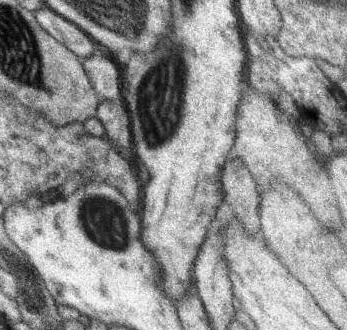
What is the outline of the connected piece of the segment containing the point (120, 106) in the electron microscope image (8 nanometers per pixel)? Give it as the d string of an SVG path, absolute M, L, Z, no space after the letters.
M102 100L96 116L105 127L104 137L107 140L123 149L131 147L130 115L122 102Z

